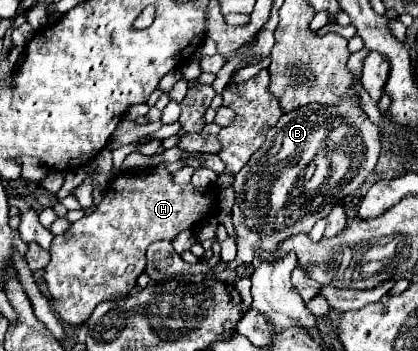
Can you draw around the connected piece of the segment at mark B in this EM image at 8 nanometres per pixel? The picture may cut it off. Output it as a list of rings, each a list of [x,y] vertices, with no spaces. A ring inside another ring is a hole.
[[[342,101],[338,107],[306,105],[306,109],[284,113],[232,183],[236,191],[232,223],[238,247],[234,265],[248,261],[246,255],[252,253],[252,245],[274,249],[282,237],[310,233],[314,223],[324,219],[334,203],[340,203],[364,183],[378,155],[380,127],[374,125],[358,105],[350,105],[350,101]],[[316,157],[332,157],[332,175],[324,177],[322,183],[312,181],[318,169]]]

